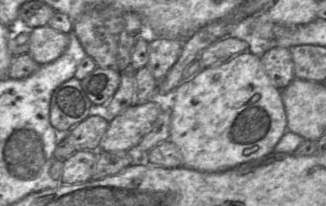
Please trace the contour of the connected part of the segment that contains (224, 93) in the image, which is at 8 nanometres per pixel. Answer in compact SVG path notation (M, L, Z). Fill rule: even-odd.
M244 51L228 61L207 68L202 68L193 78L182 81L174 90L171 101L168 102L170 110L170 131L169 140L173 142L182 157L182 166L202 171L202 172L220 172L234 168L246 162L250 162L266 155L273 154L273 149L284 133L287 131L287 118L282 100L281 90L277 88L266 74L260 61L260 56L252 51Z

